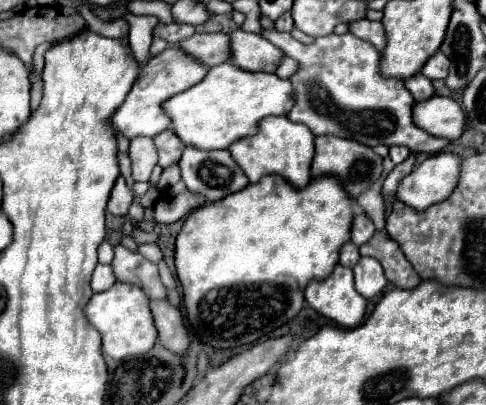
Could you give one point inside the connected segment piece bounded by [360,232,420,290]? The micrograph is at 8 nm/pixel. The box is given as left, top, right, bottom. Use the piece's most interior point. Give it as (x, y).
(396, 268)

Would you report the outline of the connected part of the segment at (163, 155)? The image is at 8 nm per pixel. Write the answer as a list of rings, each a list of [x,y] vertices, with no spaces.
[[[172,128],[164,130],[162,134],[158,134],[158,136],[154,138],[154,142],[156,142],[156,146],[158,146],[158,156],[160,156],[158,164],[160,164],[162,168],[172,166],[172,164],[176,164],[176,162],[180,160],[182,150],[184,150],[184,144],[180,142],[180,138],[174,134]]]

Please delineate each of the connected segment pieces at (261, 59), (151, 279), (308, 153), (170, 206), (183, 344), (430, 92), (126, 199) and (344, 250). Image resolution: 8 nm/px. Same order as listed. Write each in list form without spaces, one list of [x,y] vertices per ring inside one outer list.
[[[234,30],[232,38],[232,64],[252,72],[276,72],[284,52],[270,44],[260,34],[250,34],[244,30]]]
[[[118,244],[118,246],[114,246],[112,268],[120,282],[138,286],[150,298],[166,298],[166,288],[158,276],[156,264],[146,260],[142,254],[132,252]]]
[[[268,116],[260,122],[260,132],[256,136],[242,138],[230,148],[232,158],[244,168],[244,174],[252,184],[256,184],[264,174],[278,174],[290,186],[304,188],[310,182],[310,164],[314,156],[314,134],[298,122],[288,120],[286,116]]]
[[[178,182],[160,192],[154,204],[154,220],[162,224],[172,224],[204,204],[206,204],[204,196],[190,192],[182,182]]]
[[[150,300],[150,308],[152,308],[154,326],[158,330],[160,344],[176,354],[182,354],[184,350],[188,350],[190,338],[182,322],[180,310],[174,308],[168,300]]]
[[[414,76],[412,80],[408,80],[406,88],[410,90],[410,94],[414,96],[416,102],[422,102],[422,100],[428,100],[434,96],[434,86],[432,82],[426,78],[426,76]]]
[[[118,176],[114,188],[112,188],[112,196],[108,200],[108,212],[112,212],[114,216],[124,216],[130,208],[134,200],[134,192],[128,188],[126,180],[122,176]]]
[[[346,242],[342,248],[340,248],[340,264],[348,266],[348,268],[354,268],[356,262],[358,262],[360,254],[358,254],[358,246],[354,246],[352,242]]]

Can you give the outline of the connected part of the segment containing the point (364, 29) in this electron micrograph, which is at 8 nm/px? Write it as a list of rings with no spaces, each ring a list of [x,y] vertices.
[[[360,18],[360,20],[350,22],[350,32],[354,36],[358,36],[360,40],[372,42],[378,52],[384,50],[384,28],[382,28],[382,22],[372,22],[368,18]]]

